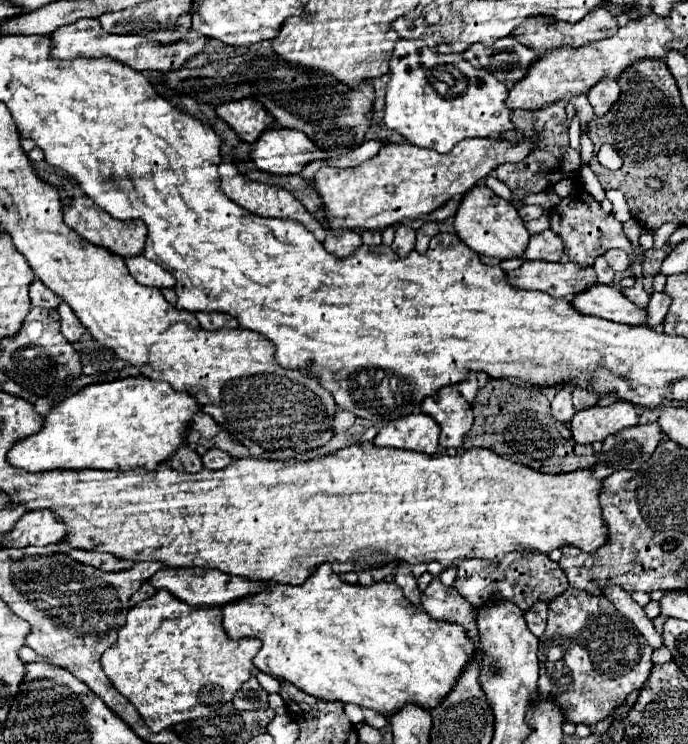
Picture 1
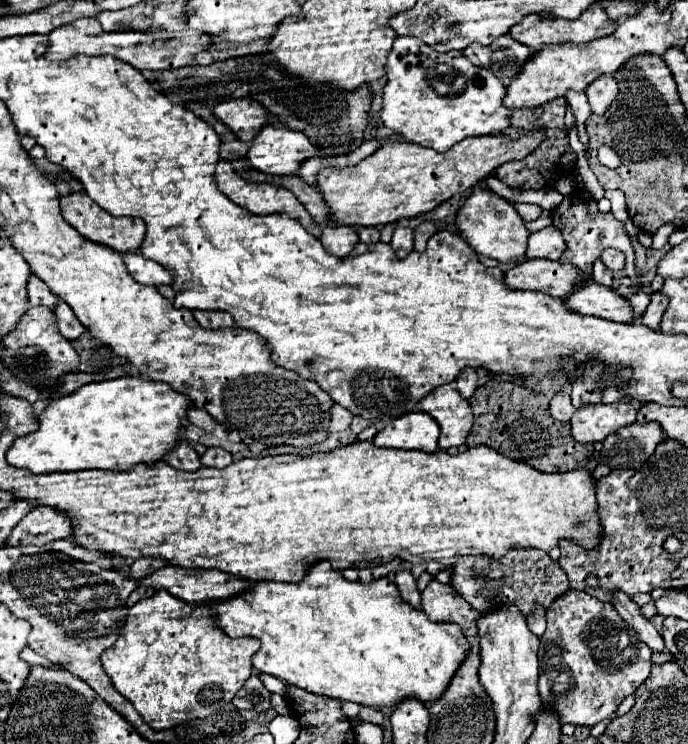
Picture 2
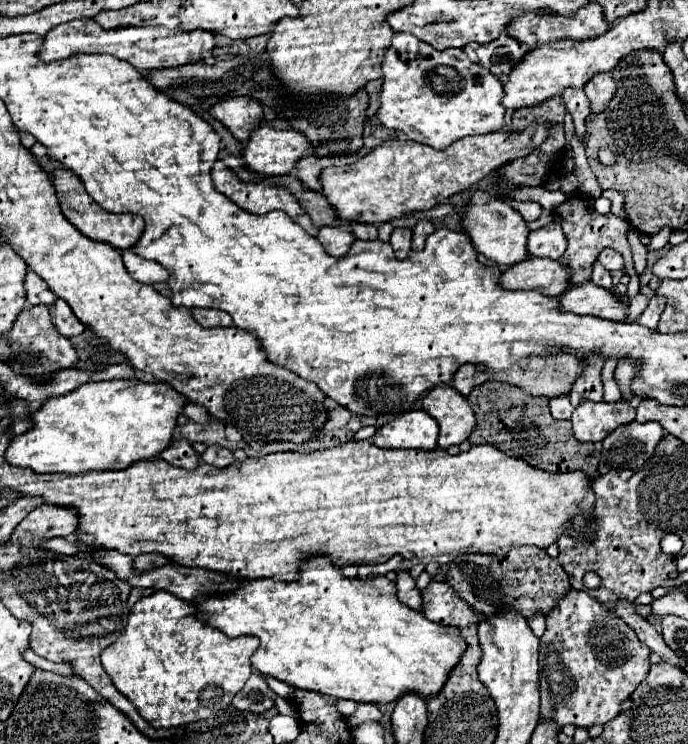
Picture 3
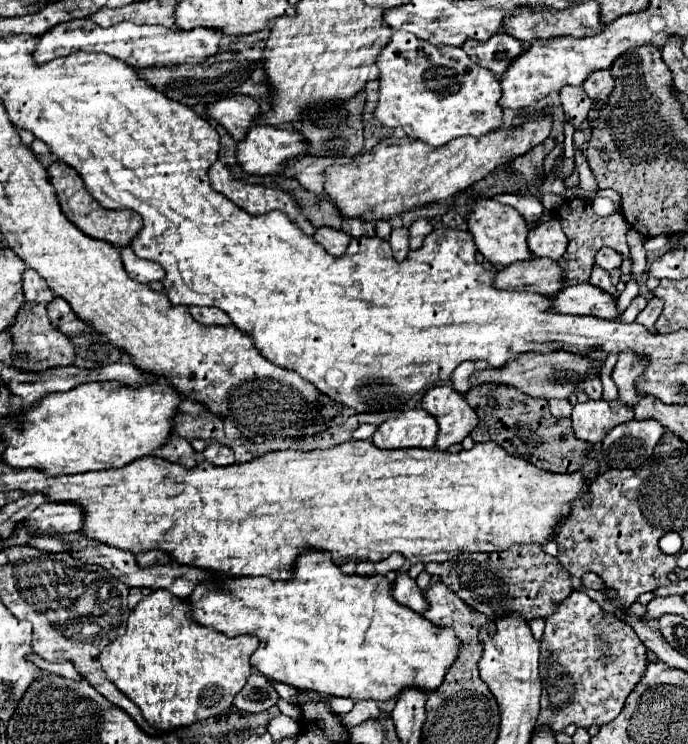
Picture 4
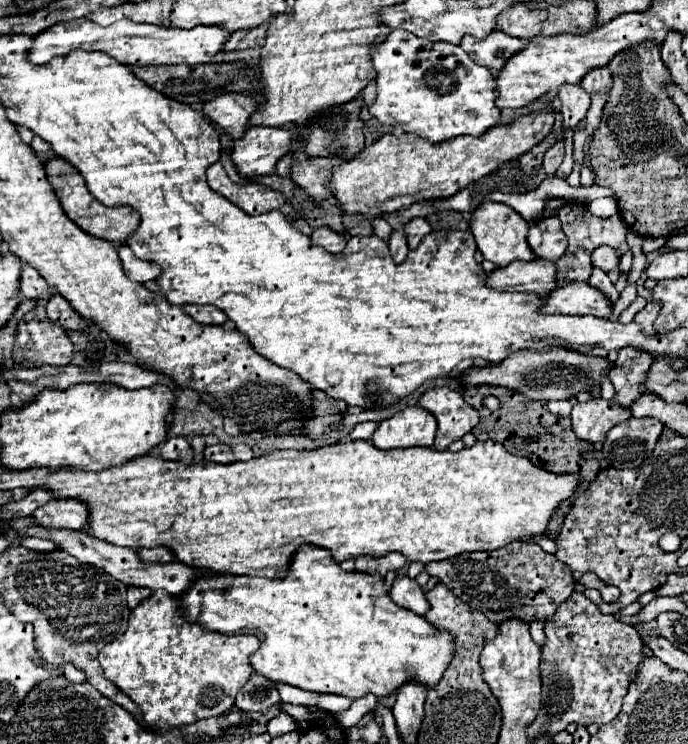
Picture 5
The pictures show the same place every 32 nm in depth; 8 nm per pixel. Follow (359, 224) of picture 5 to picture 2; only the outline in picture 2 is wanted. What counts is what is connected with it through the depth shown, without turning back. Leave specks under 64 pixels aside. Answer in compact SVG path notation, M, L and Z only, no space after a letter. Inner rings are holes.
M356 228L356 232L358 232L358 236L360 236L360 240L362 242L366 242L366 244L376 244L378 240L380 240L380 230L376 228Z

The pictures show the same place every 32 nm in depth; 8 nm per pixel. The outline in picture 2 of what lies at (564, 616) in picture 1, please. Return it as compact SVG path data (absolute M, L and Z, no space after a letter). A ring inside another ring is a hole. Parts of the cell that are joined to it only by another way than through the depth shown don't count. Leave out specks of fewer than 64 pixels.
M568 590L548 608L548 628L540 638L540 698L544 704L552 706L552 710L560 716L562 724L582 724L594 726L602 720L610 720L616 716L620 702L630 696L650 674L652 650L644 644L632 644L632 640L640 640L632 628L620 620L620 614L610 602L602 602L582 590Z

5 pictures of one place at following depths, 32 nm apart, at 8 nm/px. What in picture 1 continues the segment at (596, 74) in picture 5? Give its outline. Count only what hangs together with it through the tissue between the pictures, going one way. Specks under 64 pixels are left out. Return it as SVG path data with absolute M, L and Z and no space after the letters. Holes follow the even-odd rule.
M600 80L600 84L596 84L592 92L588 92L588 100L596 116L604 116L612 108L612 104L618 100L618 96L620 96L620 86L616 80Z

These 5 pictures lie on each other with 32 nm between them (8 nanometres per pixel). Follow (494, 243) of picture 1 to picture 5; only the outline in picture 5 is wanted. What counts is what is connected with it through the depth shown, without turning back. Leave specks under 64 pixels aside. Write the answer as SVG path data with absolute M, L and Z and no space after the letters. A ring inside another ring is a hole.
M482 200L470 216L470 232L474 234L474 240L476 240L482 256L496 266L508 266L514 260L528 262L528 260L536 258L536 256L532 256L532 250L528 248L528 242L526 242L526 232L528 232L526 220L506 204Z

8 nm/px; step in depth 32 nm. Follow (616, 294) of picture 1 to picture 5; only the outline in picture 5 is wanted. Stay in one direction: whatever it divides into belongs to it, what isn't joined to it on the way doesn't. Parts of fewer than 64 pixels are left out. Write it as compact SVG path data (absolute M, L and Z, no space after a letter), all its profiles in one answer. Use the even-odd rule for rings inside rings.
M570 282L570 284L554 290L546 298L542 312L546 312L546 314L592 314L598 318L608 318L612 314L612 302L608 300L608 296L604 296L598 288L592 288L588 282Z

